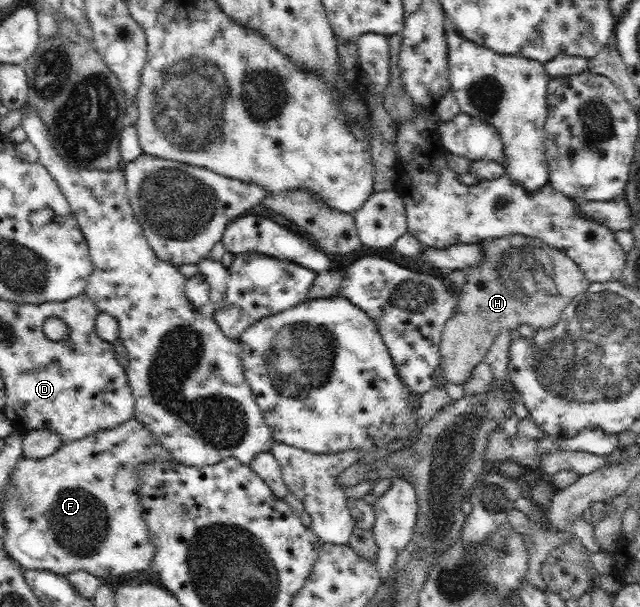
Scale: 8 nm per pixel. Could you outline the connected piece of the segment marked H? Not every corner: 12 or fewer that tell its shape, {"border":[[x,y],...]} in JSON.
{"border":[[536,237],[486,240],[438,343],[466,383],[502,329],[556,325],[591,283]]}

